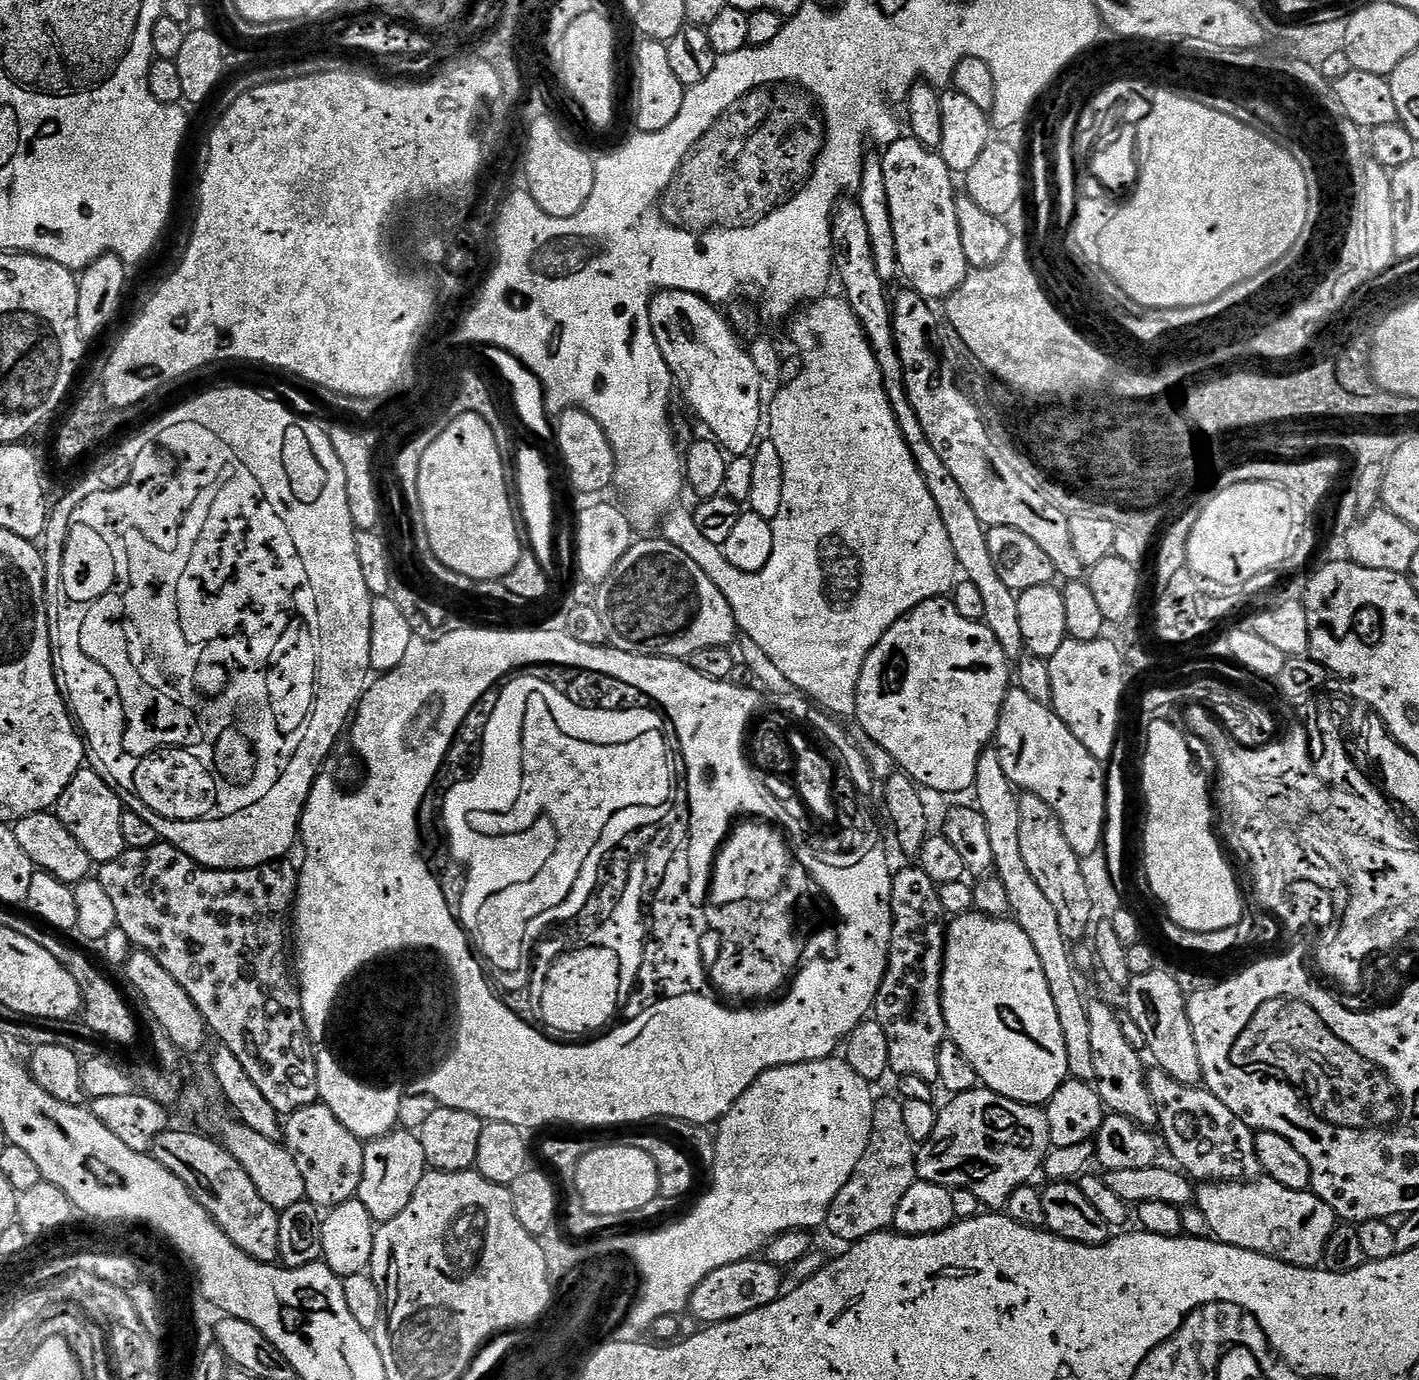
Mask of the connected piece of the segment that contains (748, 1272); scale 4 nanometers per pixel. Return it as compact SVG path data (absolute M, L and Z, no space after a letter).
M766 1258L739 1260L730 1266L722 1266L722 1270L714 1270L714 1274L706 1274L706 1278L702 1278L702 1282L698 1282L694 1294L688 1300L687 1311L692 1312L693 1318L701 1320L699 1323L704 1326L742 1318L742 1314L754 1314L754 1310L762 1310L762 1306L770 1306L780 1299L786 1288L784 1276L785 1273Z

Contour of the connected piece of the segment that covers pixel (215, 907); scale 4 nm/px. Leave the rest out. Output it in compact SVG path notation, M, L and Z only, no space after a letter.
M159 842L148 849L125 848L124 853L114 862L106 862L99 865L98 879L102 882L106 894L112 899L116 926L124 931L126 938L141 952L149 952L154 958L158 958L158 966L166 970L174 977L174 982L190 994L194 1006L202 1014L205 1025L217 1036L219 1043L234 1052L242 1067L253 1080L254 1085L262 1092L264 1098L274 1106L274 1110L280 1114L296 1112L299 1108L305 1108L317 1103L320 1099L318 1094L318 1070L316 1069L316 1052L314 1042L308 1036L306 1030L306 1018L302 1014L302 998L300 986L294 975L294 968L288 965L288 928L290 932L290 917L294 912L296 902L296 888L300 885L297 865L289 862L277 862L275 864L263 864L257 868L242 868L229 870L226 868L205 868L203 864L194 862L182 850L178 850L173 844Z

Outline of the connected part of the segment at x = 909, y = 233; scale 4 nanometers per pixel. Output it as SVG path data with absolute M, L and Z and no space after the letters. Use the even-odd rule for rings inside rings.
M911 134L901 135L882 152L882 174L886 176L886 202L890 208L890 222L894 224L894 250L900 267L899 275L908 279L907 287L929 302L947 301L949 296L966 282L969 266L962 251L962 233L958 231L956 197L958 189L952 185L954 173L946 166L939 151L922 146Z

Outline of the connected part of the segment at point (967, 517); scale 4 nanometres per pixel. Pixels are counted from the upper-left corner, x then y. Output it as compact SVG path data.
M916 426L905 429L904 441L926 482L926 490L930 490L930 498L934 498L934 506L938 506L938 518L942 518L942 526L946 526L946 534L950 538L950 547L956 555L957 569L962 573L963 579L974 582L983 599L986 609L982 623L998 638L998 646L1008 656L1009 661L1019 661L1025 655L1024 639L1022 638L1022 625L1018 622L1018 593L1010 590L1006 582L1002 582L997 568L994 566L994 558L990 558L990 542L988 541L988 528L978 518L974 506L966 499L962 486L954 479L954 474L942 462L938 450L930 446L930 438L926 438L926 430Z

